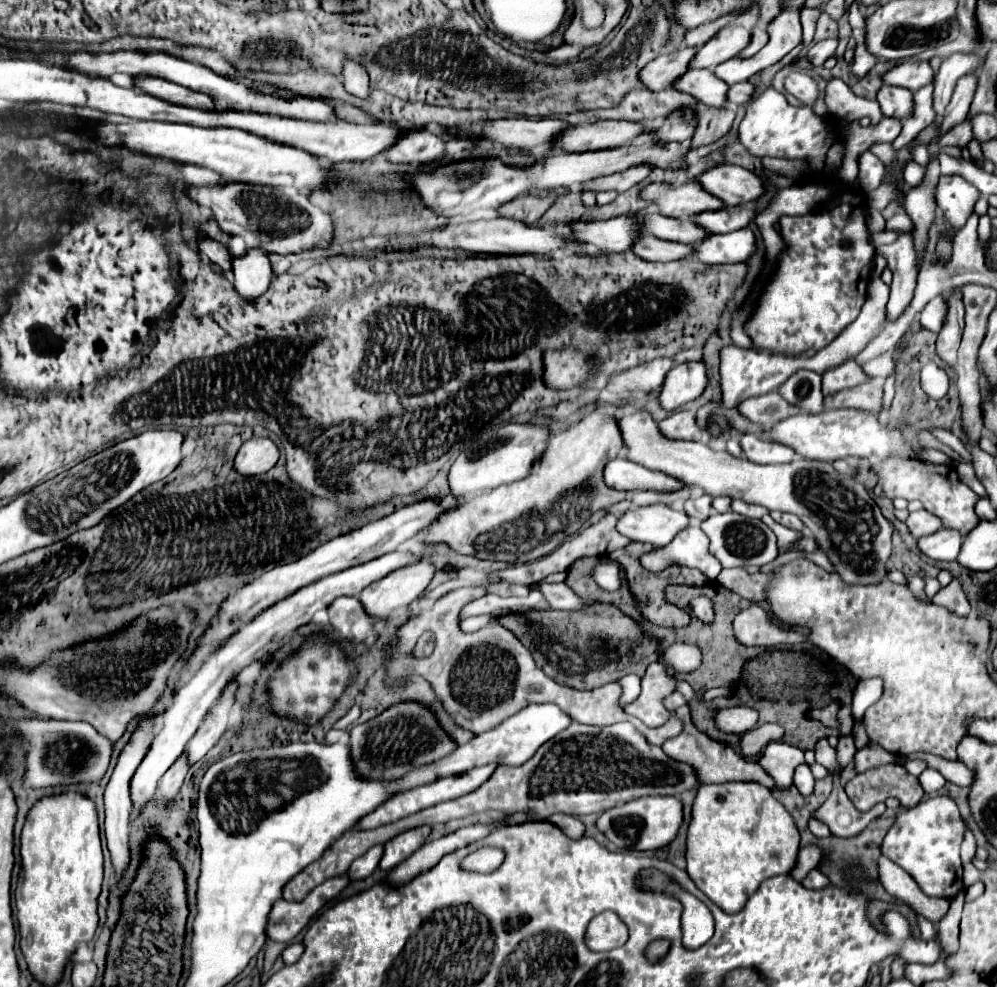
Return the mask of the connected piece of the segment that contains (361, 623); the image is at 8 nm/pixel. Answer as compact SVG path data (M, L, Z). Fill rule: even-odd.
M336 598L326 608L326 612L330 616L332 628L352 644L370 646L380 636L376 630L376 622L372 622L372 618L364 614L364 608L360 606L358 598Z

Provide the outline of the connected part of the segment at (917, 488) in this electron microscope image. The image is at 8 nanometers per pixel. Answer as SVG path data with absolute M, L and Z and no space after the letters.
M888 458L874 466L876 474L880 476L884 494L888 498L904 498L904 500L920 500L924 508L932 514L936 514L946 528L958 530L962 536L966 536L972 528L978 526L980 518L974 512L974 504L978 502L978 496L960 482L954 466L936 466L920 460L906 460L906 458Z

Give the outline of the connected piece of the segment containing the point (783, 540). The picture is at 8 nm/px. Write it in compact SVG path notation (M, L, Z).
M764 516L762 518L770 528L772 528L772 532L776 534L776 538L778 538L778 548L782 548L782 550L786 550L786 548L790 548L802 534L800 532L796 532L796 530L790 530L790 528L786 528L786 526L782 526L782 524L778 524L778 522L774 522L772 520L772 516Z

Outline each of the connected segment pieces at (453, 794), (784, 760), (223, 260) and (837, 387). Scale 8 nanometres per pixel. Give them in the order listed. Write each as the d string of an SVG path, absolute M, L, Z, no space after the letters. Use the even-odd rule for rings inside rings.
M488 764L488 766L480 766L480 768L472 768L464 774L458 774L458 776L446 776L446 778L436 778L434 782L430 784L422 784L422 786L416 786L416 788L410 788L406 792L398 792L398 794L392 794L384 806L378 806L376 810L372 810L370 814L366 814L364 818L360 818L352 828L356 830L372 830L372 828L378 828L378 826L384 826L384 824L390 824L390 822L396 822L404 816L410 816L410 814L416 814L424 808L430 808L430 806L436 806L440 802L446 802L446 800L454 800L454 798L460 798L460 796L466 796L470 792L474 792L480 784L484 784L492 772L496 770L496 764Z
M786 742L768 744L760 758L760 766L776 778L776 788L780 790L786 790L792 784L792 774L798 764L804 764L804 750Z
M202 238L200 240L200 252L206 254L214 264L218 264L224 272L232 270L232 262L230 262L230 252L224 248L224 244L214 242L210 238Z
M852 360L846 364L836 366L834 370L824 372L824 380L822 380L822 392L824 394L836 394L844 388L854 388L860 386L864 382L868 382L870 378L864 374L864 370Z

